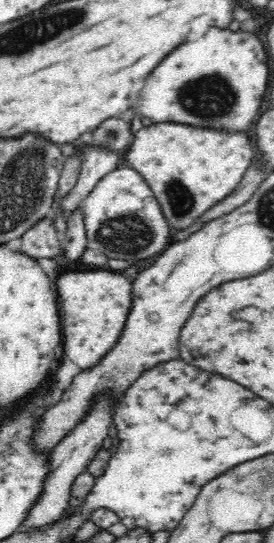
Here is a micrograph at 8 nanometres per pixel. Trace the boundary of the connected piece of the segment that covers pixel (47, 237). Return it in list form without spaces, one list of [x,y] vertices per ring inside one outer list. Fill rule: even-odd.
[[[34,226],[22,237],[20,250],[32,258],[52,258],[61,250],[57,230],[44,230]]]

